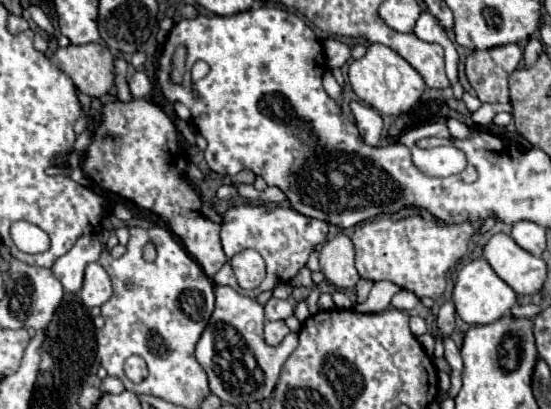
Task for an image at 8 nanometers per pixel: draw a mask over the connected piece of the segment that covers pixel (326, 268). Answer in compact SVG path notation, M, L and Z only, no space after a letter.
M343 233L335 235L321 247L319 253L321 271L337 289L353 289L355 283L359 281L353 257L355 257L353 243Z

